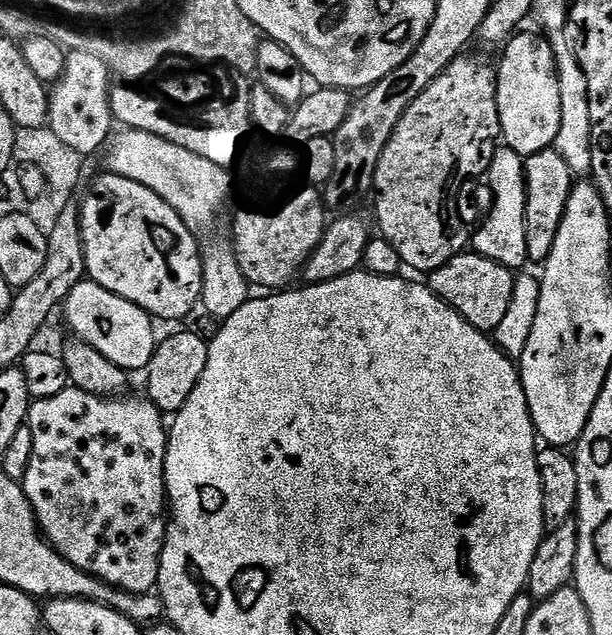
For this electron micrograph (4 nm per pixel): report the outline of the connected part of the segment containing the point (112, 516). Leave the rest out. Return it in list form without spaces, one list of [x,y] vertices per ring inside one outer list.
[[[67,386],[56,398],[44,398],[35,400],[30,406],[28,426],[32,430],[32,460],[28,462],[28,474],[24,474],[21,486],[28,502],[34,511],[34,518],[47,542],[53,546],[72,566],[79,568],[81,572],[87,572],[89,576],[95,576],[97,580],[103,580],[113,588],[119,588],[131,594],[144,594],[154,592],[158,587],[158,571],[160,570],[160,558],[162,557],[162,540],[166,536],[167,517],[164,513],[168,508],[166,498],[166,438],[167,425],[162,425],[163,413],[159,412],[156,405],[149,399],[137,400],[134,396],[118,394],[113,398],[88,394],[84,390],[73,386]]]

